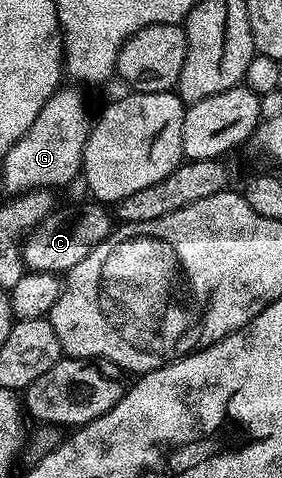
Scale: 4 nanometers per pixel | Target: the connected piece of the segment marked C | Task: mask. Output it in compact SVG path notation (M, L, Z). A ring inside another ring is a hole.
M96 200L88 201L81 202L78 206L65 206L62 210L61 207L54 209L53 213L29 234L23 247L25 264L29 270L64 275L71 268L75 268L75 264L79 264L79 260L83 260L83 256L87 256L91 248L103 244L103 240L107 240L107 236L113 233L114 215L110 211L109 215L105 211L108 209L102 203Z

